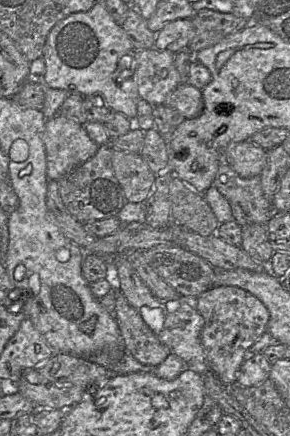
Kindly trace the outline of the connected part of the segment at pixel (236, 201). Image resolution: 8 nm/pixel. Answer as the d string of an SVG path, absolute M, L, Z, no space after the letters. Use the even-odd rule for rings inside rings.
M226 162L219 166L215 187L230 203L234 221L241 227L251 224L267 225L274 210L265 196L260 176L243 178Z

